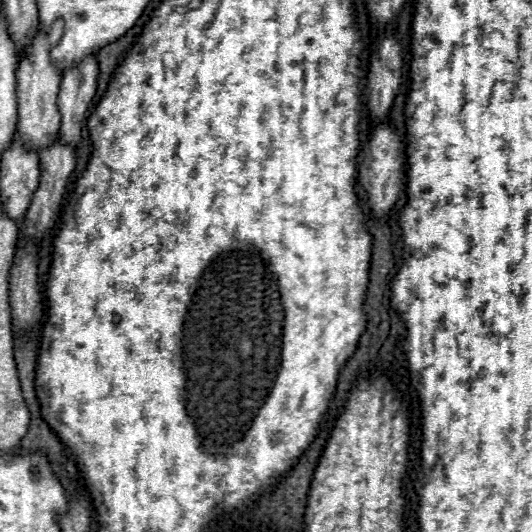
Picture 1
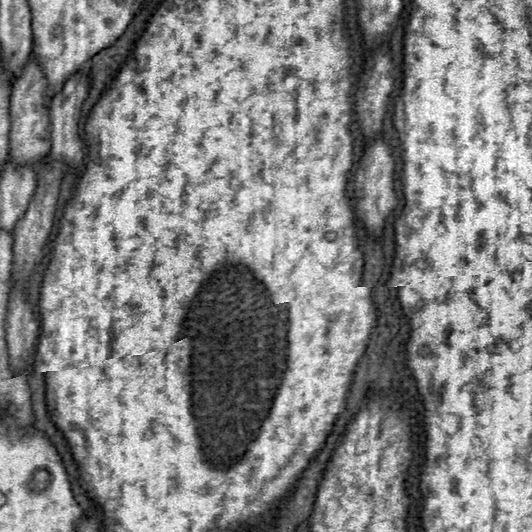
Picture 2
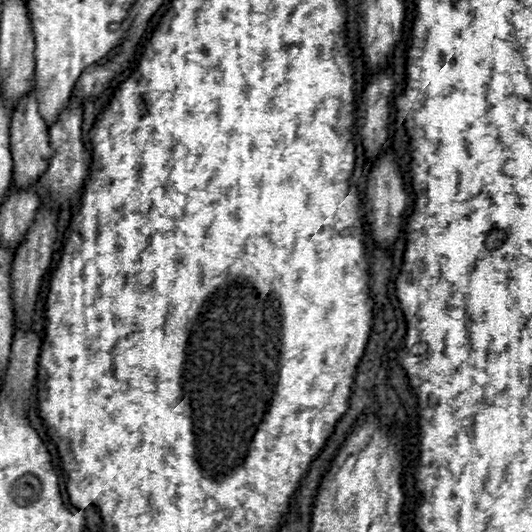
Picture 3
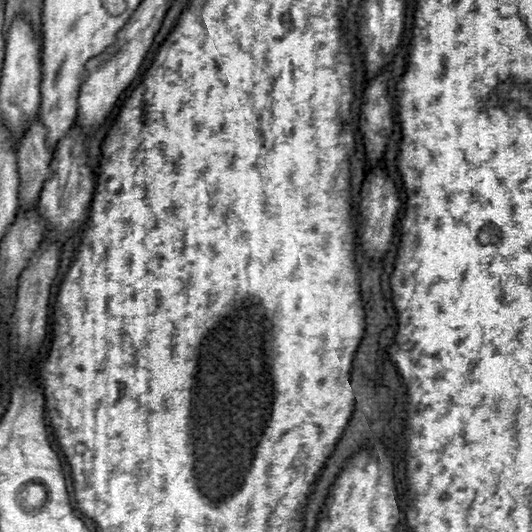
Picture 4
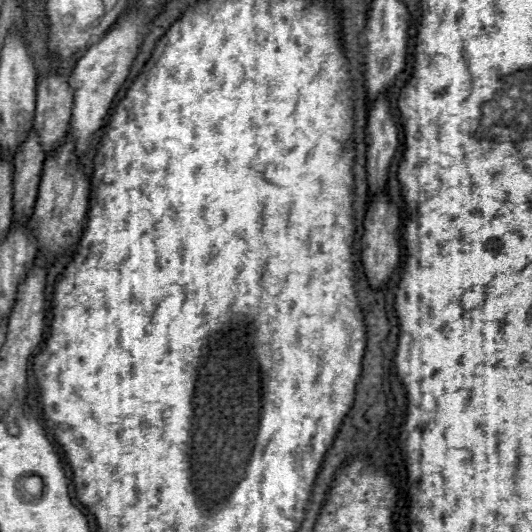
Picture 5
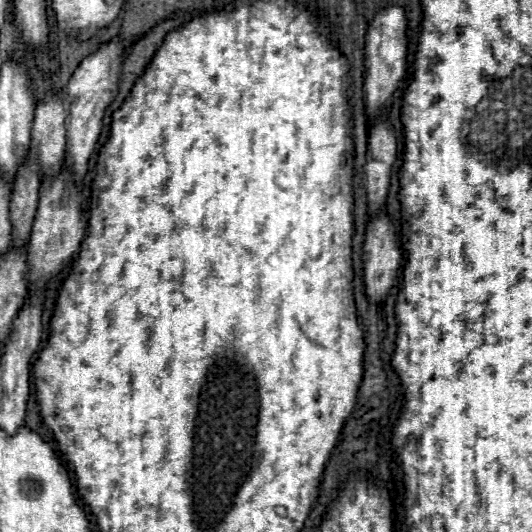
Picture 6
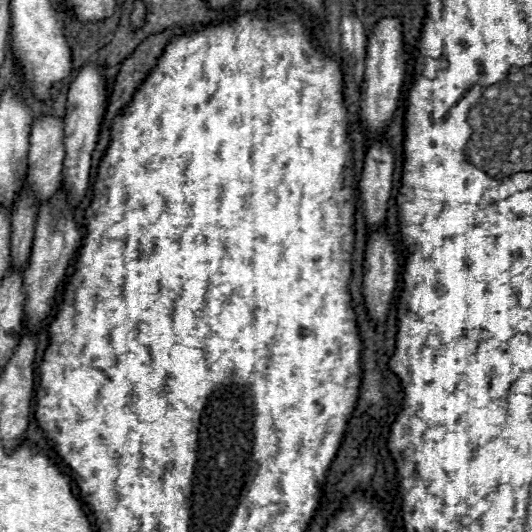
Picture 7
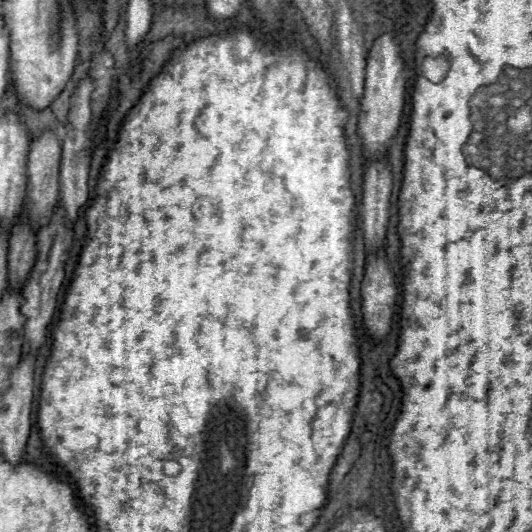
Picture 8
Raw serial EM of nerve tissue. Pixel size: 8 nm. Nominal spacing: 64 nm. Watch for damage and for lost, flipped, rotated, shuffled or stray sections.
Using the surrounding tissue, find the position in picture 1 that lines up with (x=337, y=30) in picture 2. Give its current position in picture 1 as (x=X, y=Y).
(x=344, y=29)

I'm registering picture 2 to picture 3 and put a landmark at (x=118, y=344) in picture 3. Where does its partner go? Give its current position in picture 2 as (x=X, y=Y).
(x=115, y=341)

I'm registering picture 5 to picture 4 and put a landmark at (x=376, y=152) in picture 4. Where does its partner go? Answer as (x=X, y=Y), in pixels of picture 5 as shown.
(x=379, y=161)

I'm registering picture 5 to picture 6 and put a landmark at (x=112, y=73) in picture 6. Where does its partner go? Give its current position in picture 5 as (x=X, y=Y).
(x=112, y=73)

